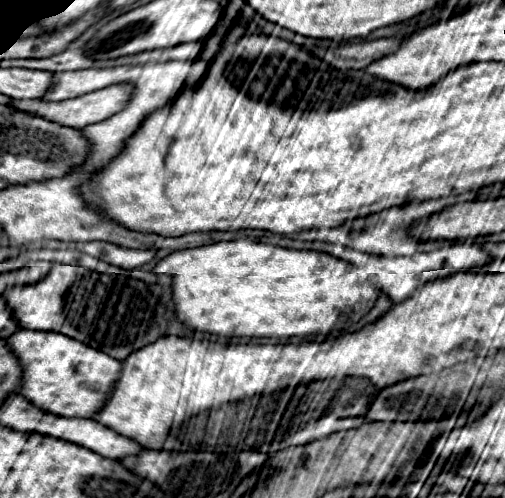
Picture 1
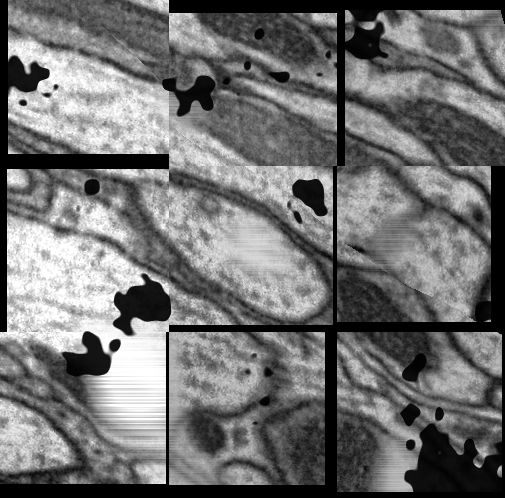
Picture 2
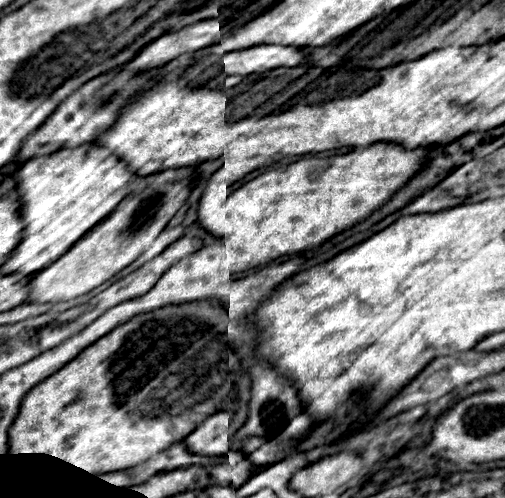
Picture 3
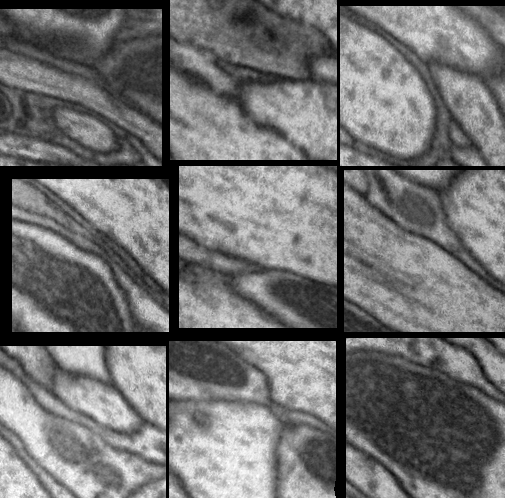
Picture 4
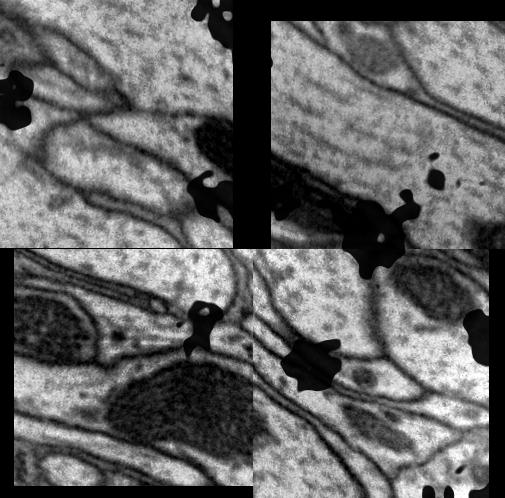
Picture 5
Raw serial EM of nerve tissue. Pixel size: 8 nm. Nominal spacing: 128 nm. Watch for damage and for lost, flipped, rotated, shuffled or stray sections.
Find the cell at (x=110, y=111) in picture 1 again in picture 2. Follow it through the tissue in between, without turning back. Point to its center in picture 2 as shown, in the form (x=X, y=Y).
(x=243, y=479)

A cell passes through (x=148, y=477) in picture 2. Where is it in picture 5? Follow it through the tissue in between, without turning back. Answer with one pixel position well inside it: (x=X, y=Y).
(x=66, y=471)

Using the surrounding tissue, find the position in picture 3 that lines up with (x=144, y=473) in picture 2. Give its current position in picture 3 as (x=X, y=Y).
(x=326, y=479)

